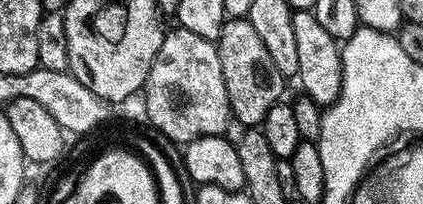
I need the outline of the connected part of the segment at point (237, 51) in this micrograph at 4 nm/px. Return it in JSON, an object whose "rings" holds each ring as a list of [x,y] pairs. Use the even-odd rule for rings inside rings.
{"rings":[[[231,18],[222,24],[222,31],[216,40],[220,56],[220,72],[224,72],[224,88],[228,92],[230,113],[238,118],[246,128],[261,127],[264,116],[268,116],[268,108],[283,97],[284,79],[277,70],[268,53],[268,48],[260,40],[256,28],[244,18]]]}

